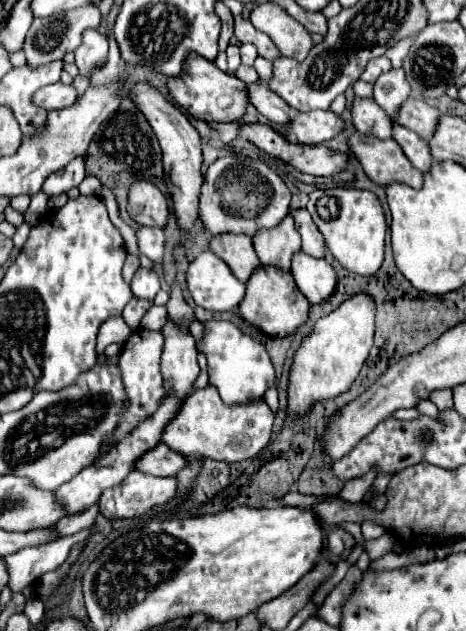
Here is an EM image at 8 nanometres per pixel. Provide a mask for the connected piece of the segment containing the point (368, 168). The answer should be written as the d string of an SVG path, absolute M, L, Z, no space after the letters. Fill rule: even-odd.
M358 131L348 139L350 151L360 161L364 173L378 185L392 181L406 183L412 189L422 187L422 171L416 171L400 145L390 139L376 139L374 135L360 135Z

